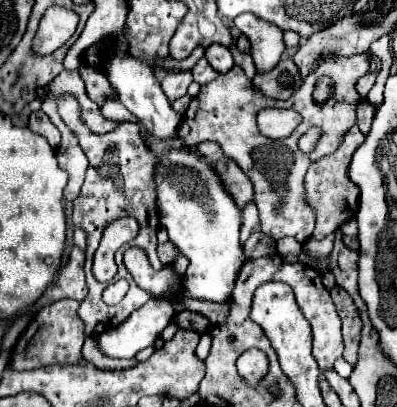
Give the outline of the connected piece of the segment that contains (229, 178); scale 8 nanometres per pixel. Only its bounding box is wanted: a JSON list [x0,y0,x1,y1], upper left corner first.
[213,159,255,211]

